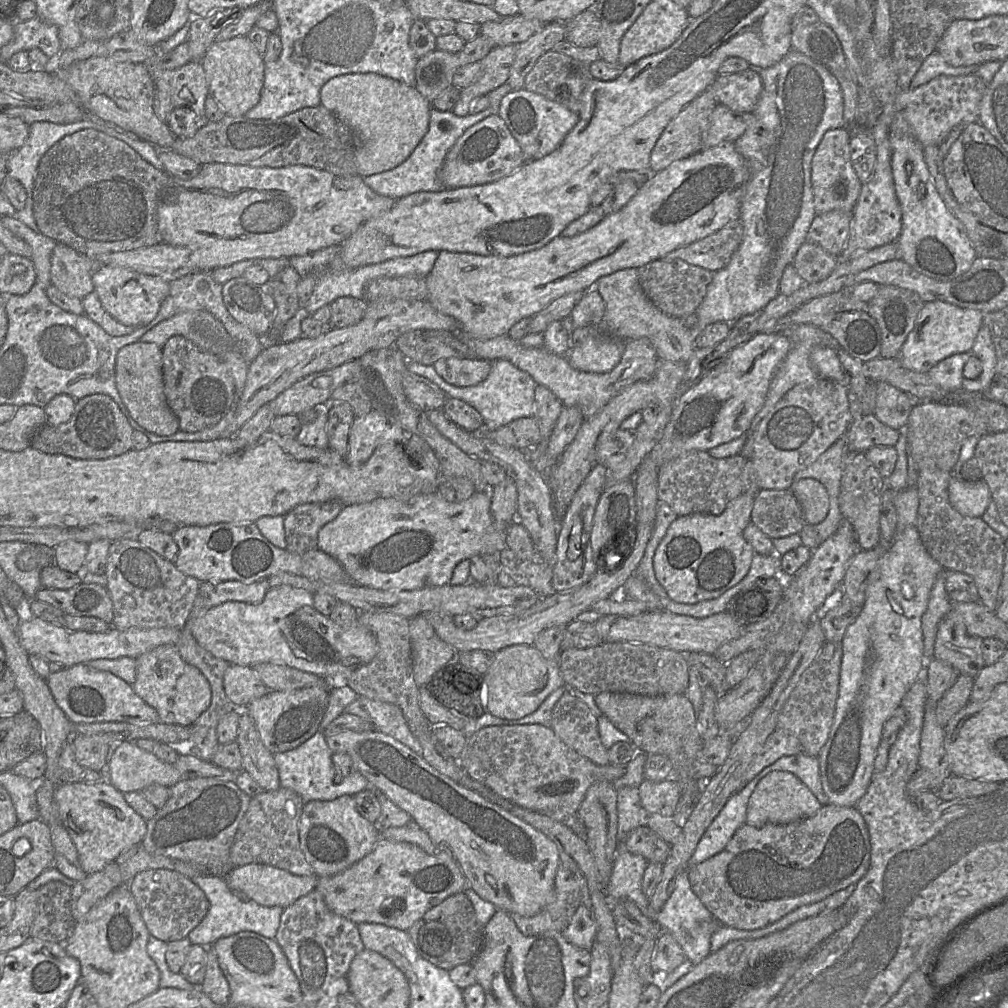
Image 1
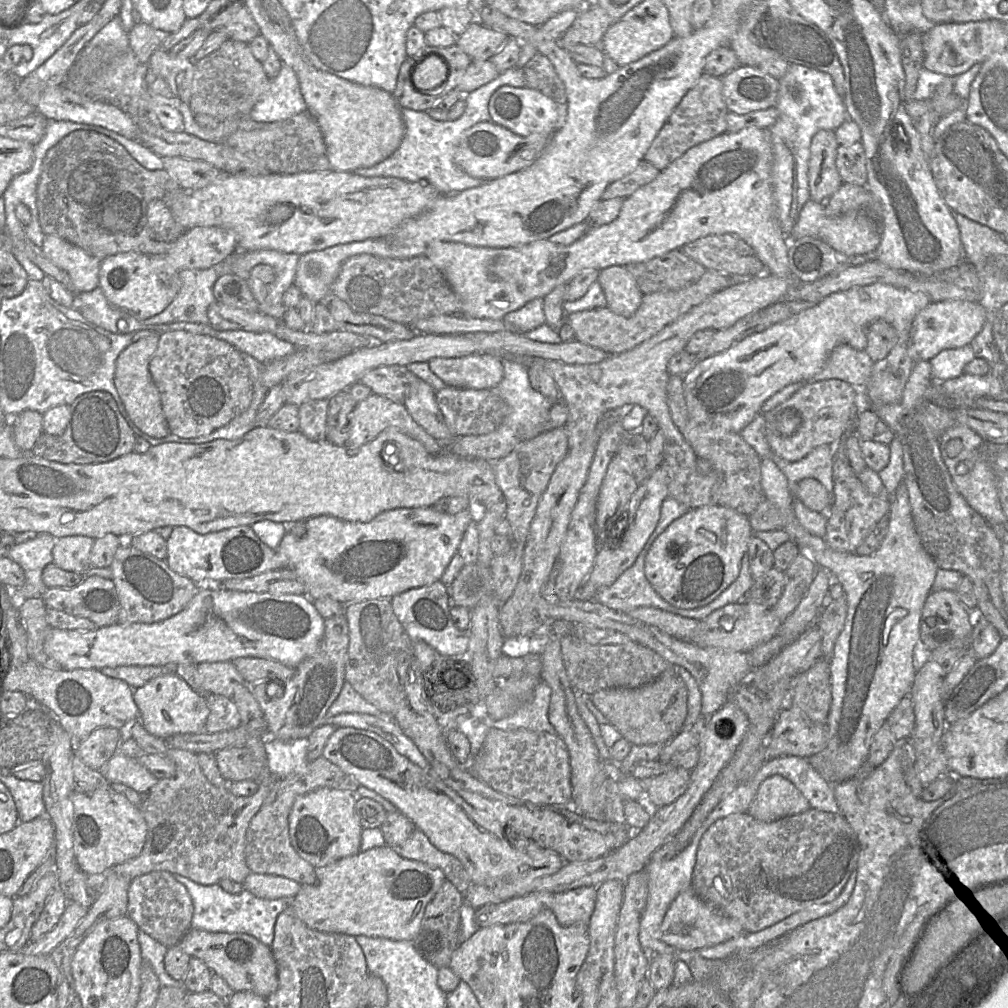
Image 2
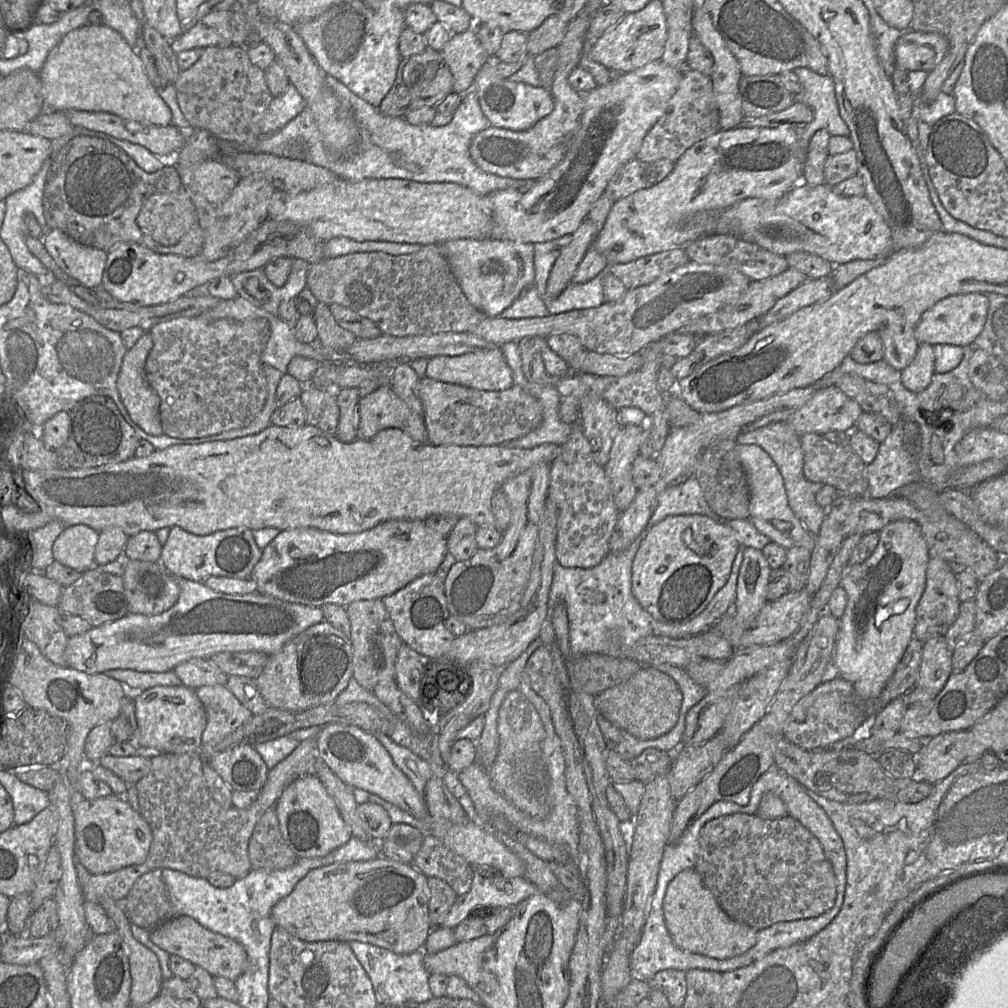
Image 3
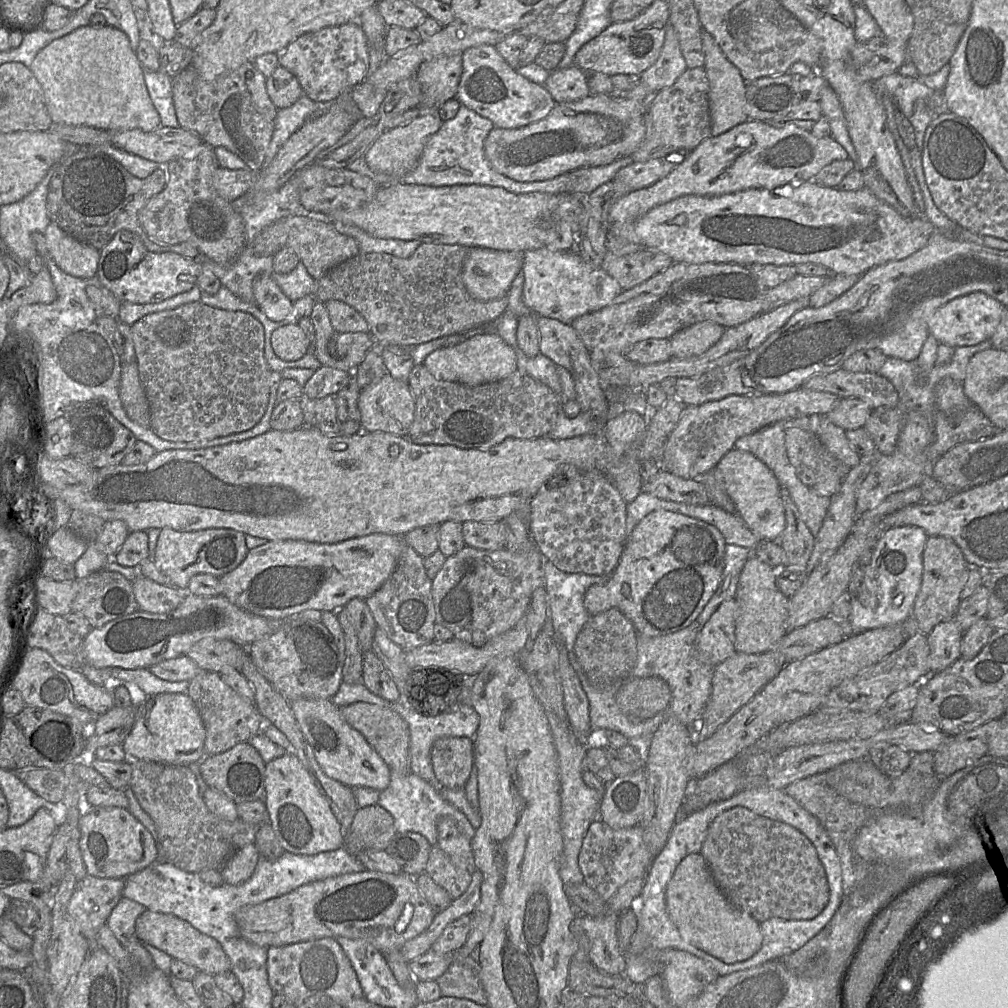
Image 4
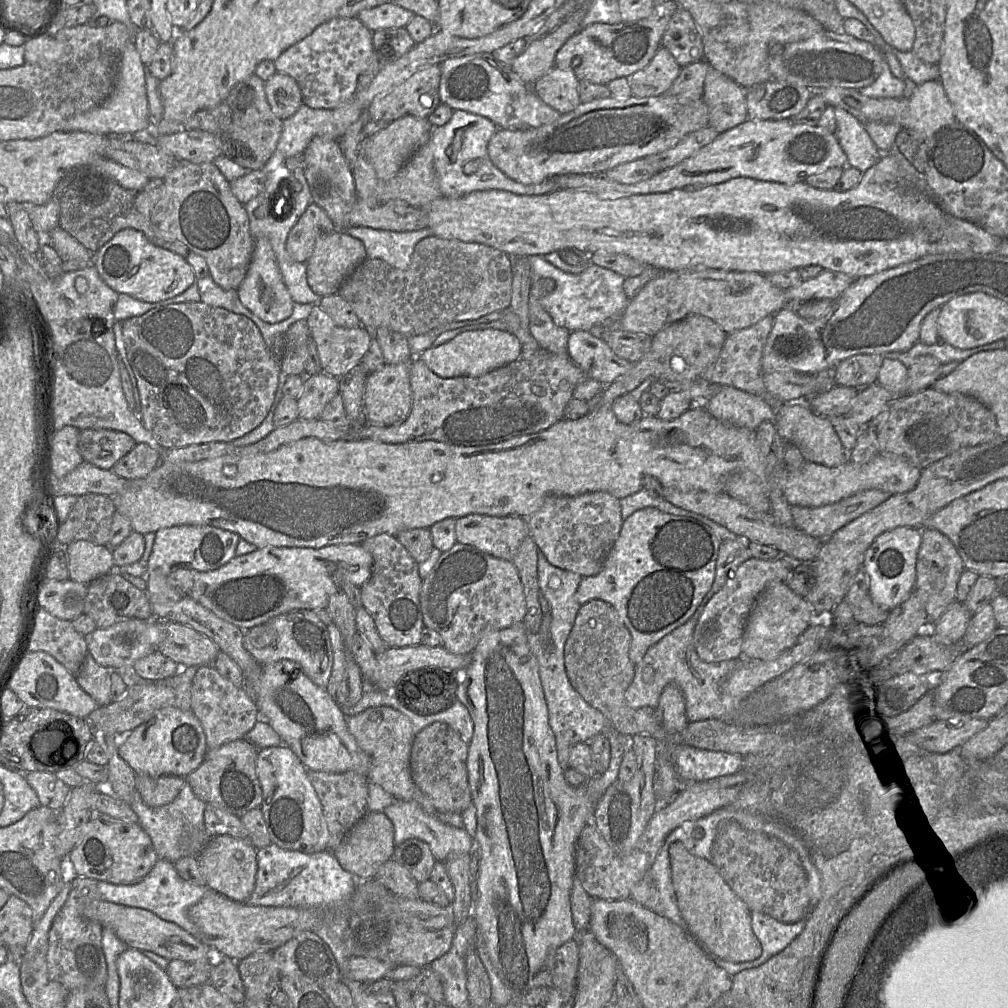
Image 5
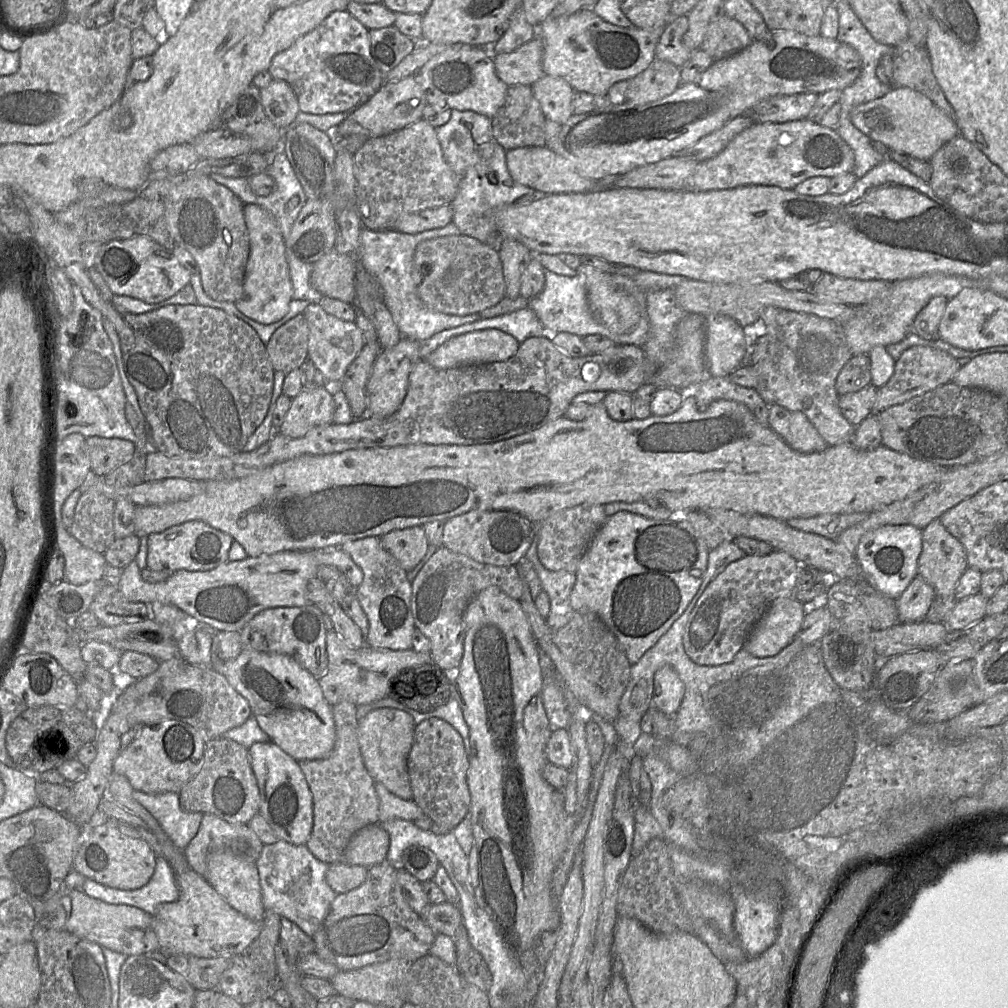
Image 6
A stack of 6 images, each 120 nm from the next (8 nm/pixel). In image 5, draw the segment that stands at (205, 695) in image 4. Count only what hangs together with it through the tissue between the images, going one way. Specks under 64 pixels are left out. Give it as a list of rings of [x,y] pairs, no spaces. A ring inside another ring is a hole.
[[[212,665],[200,666],[194,676],[191,687],[191,711],[204,729],[208,749],[244,739],[259,721],[259,710],[253,695],[246,688],[237,687],[222,677]]]

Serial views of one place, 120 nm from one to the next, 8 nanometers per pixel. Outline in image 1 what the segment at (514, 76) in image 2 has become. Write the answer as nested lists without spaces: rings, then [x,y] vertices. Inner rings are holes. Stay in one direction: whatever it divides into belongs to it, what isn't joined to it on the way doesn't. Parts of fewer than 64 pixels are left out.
[[[508,83],[491,91],[487,95],[489,106],[475,115],[468,114],[459,117],[453,114],[452,111],[442,112],[432,108],[428,131],[411,155],[393,169],[364,176],[363,182],[377,194],[395,200],[421,191],[439,191],[444,189],[445,187],[440,180],[439,172],[449,150],[470,127],[491,115],[498,114],[502,98],[511,91],[513,90]]]

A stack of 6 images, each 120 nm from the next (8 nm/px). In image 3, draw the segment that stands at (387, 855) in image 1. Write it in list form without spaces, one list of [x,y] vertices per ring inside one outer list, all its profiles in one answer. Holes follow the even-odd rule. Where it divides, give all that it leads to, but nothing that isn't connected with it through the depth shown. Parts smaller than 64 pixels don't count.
[[[383,856],[364,862],[342,862],[312,869],[293,891],[279,900],[271,916],[276,926],[306,942],[359,941],[396,954],[423,950],[432,929],[428,917],[430,893],[427,877],[410,864],[402,864]]]

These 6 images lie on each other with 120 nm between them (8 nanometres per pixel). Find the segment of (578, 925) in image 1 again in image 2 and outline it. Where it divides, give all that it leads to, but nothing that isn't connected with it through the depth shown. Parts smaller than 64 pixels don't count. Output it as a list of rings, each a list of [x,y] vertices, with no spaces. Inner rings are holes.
[[[577,887],[554,895],[552,911],[562,926],[570,926],[581,922],[589,924],[596,905],[597,887]]]

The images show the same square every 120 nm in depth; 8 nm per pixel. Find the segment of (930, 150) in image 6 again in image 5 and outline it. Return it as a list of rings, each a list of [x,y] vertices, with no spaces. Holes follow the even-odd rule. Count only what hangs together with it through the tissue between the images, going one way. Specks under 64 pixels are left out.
[[[940,80],[917,85],[908,98],[871,98],[863,96],[859,89],[831,86],[818,89],[827,105],[840,107],[857,118],[863,125],[870,122],[893,122],[911,131],[921,141],[926,141],[939,129],[956,120],[953,107]]]

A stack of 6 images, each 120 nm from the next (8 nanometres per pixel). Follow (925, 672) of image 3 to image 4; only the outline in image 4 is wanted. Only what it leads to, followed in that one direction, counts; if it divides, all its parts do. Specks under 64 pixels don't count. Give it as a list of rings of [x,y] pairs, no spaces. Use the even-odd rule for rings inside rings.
[[[955,618],[939,623],[928,635],[931,673],[938,673],[961,657],[964,633]]]

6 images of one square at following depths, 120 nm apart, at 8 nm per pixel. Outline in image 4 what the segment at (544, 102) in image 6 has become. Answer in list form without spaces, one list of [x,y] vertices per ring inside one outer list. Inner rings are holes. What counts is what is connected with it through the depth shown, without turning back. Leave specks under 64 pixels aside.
[[[575,65],[551,71],[543,86],[556,103],[577,101],[590,95],[584,72]]]

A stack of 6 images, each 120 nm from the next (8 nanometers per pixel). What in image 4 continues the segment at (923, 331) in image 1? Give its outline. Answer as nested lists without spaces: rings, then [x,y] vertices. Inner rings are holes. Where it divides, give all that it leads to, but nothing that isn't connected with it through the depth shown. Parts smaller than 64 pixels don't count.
[[[983,292],[957,297],[940,307],[929,319],[928,331],[939,343],[955,347],[973,346],[989,340],[1001,321],[1005,306]]]

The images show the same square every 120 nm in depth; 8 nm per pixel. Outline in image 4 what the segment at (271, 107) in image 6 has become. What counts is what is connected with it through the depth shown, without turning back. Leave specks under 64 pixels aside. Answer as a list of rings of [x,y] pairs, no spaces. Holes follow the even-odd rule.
[[[281,65],[266,79],[266,88],[277,109],[292,106],[303,94],[297,78]]]

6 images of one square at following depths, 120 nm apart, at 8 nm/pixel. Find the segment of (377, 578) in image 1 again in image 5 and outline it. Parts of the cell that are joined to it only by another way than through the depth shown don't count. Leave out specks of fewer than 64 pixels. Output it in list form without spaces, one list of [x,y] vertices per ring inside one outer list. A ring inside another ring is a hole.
[[[361,544],[329,545],[323,548],[268,546],[235,556],[218,569],[196,573],[193,587],[185,596],[190,596],[222,620],[247,631],[293,610],[325,609],[329,598],[341,590],[342,582],[348,581],[360,588],[371,576],[372,563],[372,555]]]

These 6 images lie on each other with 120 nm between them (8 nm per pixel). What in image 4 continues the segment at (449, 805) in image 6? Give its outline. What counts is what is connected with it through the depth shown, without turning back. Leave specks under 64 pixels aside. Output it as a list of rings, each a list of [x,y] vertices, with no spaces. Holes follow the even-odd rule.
[[[444,737],[431,749],[434,775],[441,788],[464,789],[473,768],[473,741],[466,737]]]

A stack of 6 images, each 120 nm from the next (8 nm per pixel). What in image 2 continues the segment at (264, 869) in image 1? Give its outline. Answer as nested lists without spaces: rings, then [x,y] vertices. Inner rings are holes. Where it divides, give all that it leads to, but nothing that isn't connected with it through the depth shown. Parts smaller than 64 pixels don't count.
[[[251,872],[242,886],[253,895],[264,899],[292,899],[299,891],[301,884],[286,877]]]

